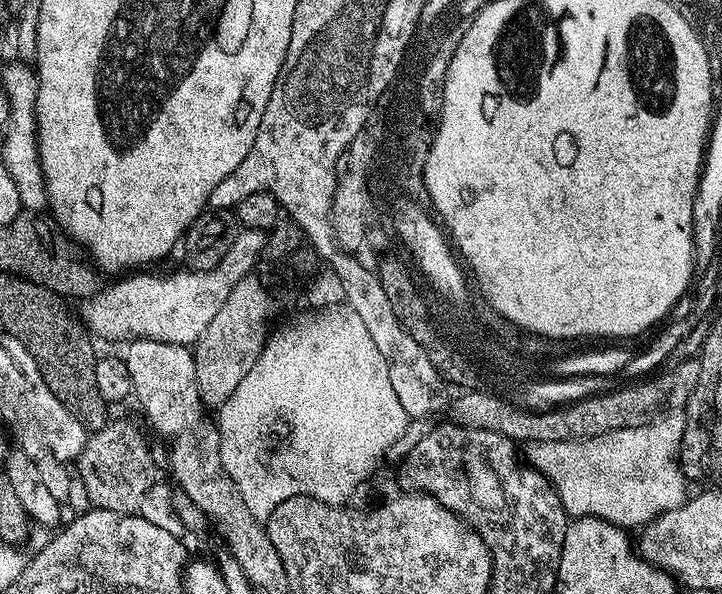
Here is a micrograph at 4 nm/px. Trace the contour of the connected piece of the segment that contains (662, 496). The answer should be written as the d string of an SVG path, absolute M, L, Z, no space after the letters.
M672 414L655 424L604 432L589 440L533 442L527 445L526 460L550 481L569 517L601 516L621 526L643 526L686 499L686 477L678 463L683 433L683 419Z

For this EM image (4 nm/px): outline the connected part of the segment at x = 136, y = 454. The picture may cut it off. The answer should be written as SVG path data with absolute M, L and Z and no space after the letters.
M112 418L104 427L91 433L82 454L74 461L74 468L78 473L79 487L80 484L84 487L91 507L125 514L139 509L142 494L146 494L146 490L150 490L150 486L158 480L156 456L147 438L140 433L139 426L132 420Z

